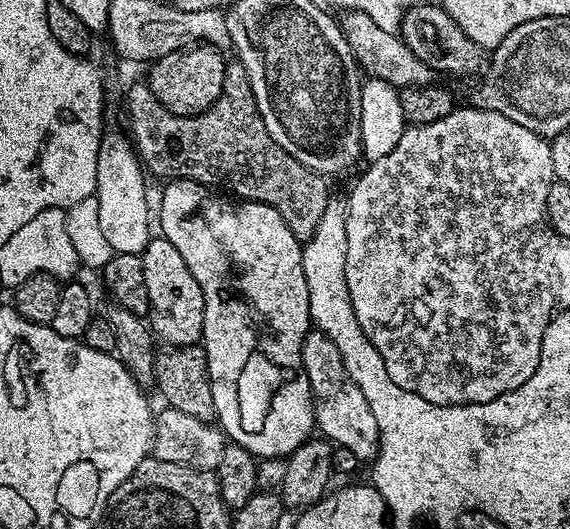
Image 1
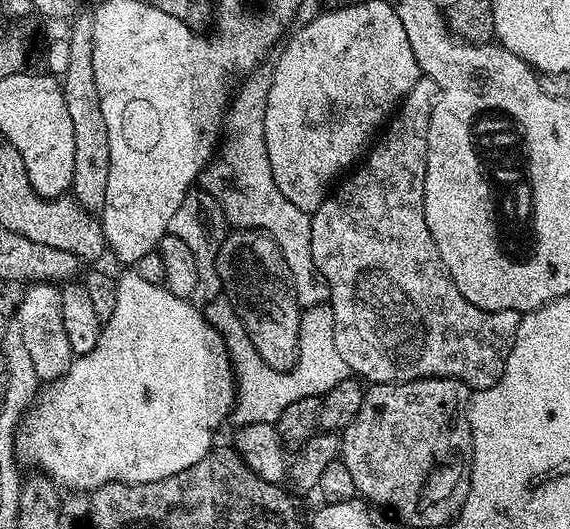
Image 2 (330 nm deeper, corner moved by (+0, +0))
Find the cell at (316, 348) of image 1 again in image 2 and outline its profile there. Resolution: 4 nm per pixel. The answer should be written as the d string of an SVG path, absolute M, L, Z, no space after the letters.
M236 228L229 231L216 255L216 269L223 295L227 296L230 306L238 314L244 334L250 338L250 342L254 342L254 350L262 354L262 362L274 370L288 371L296 361L302 308L297 303L296 285L292 282L286 260L274 238L259 228Z

